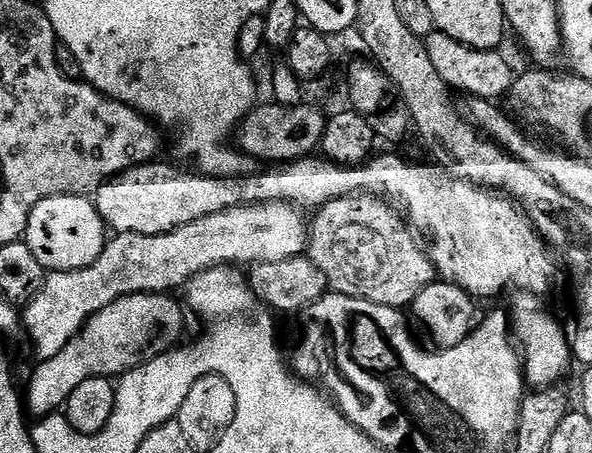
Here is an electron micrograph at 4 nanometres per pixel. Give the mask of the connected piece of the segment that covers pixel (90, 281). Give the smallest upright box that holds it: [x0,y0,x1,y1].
[21,203,309,361]

